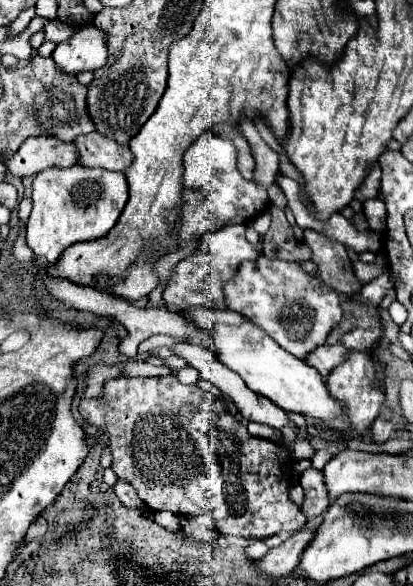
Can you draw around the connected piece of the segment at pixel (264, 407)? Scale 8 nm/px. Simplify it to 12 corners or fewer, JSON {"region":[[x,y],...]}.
{"region":[[169,347],[235,403],[243,419],[289,427],[289,415],[247,387],[211,349]]}

